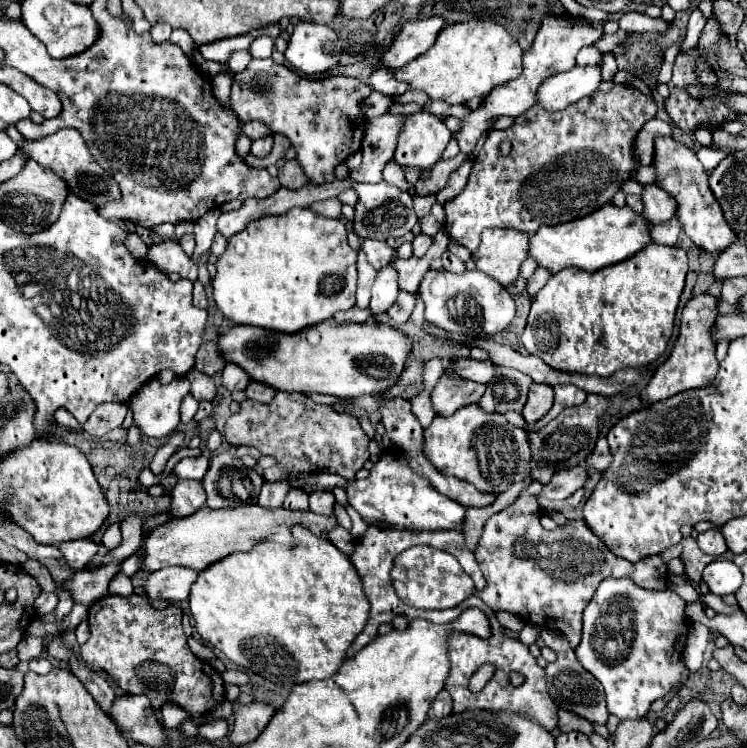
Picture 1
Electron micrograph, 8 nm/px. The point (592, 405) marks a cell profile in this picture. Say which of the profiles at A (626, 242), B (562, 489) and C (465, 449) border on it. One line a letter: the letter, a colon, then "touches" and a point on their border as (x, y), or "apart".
A: apart
B: touches (558, 471)
C: touches (530, 453)

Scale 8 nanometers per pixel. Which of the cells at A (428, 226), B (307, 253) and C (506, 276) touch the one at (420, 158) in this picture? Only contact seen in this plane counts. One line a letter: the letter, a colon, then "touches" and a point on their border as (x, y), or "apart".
A: apart
B: apart
C: apart

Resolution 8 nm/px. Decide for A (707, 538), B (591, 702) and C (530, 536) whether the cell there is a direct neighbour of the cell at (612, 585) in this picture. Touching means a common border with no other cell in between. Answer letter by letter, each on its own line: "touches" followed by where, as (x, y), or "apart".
A: apart
B: touches (595, 679)
C: touches (596, 589)

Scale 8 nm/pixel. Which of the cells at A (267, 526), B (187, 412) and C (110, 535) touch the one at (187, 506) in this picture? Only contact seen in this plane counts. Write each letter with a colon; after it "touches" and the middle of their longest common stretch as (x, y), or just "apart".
A: touches (190, 514)
B: apart
C: apart

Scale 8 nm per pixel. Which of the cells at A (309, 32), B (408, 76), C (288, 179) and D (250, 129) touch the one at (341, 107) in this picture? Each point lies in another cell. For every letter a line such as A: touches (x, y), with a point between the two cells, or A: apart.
A: touches (303, 74)
B: apart
C: touches (302, 170)
D: touches (260, 122)

